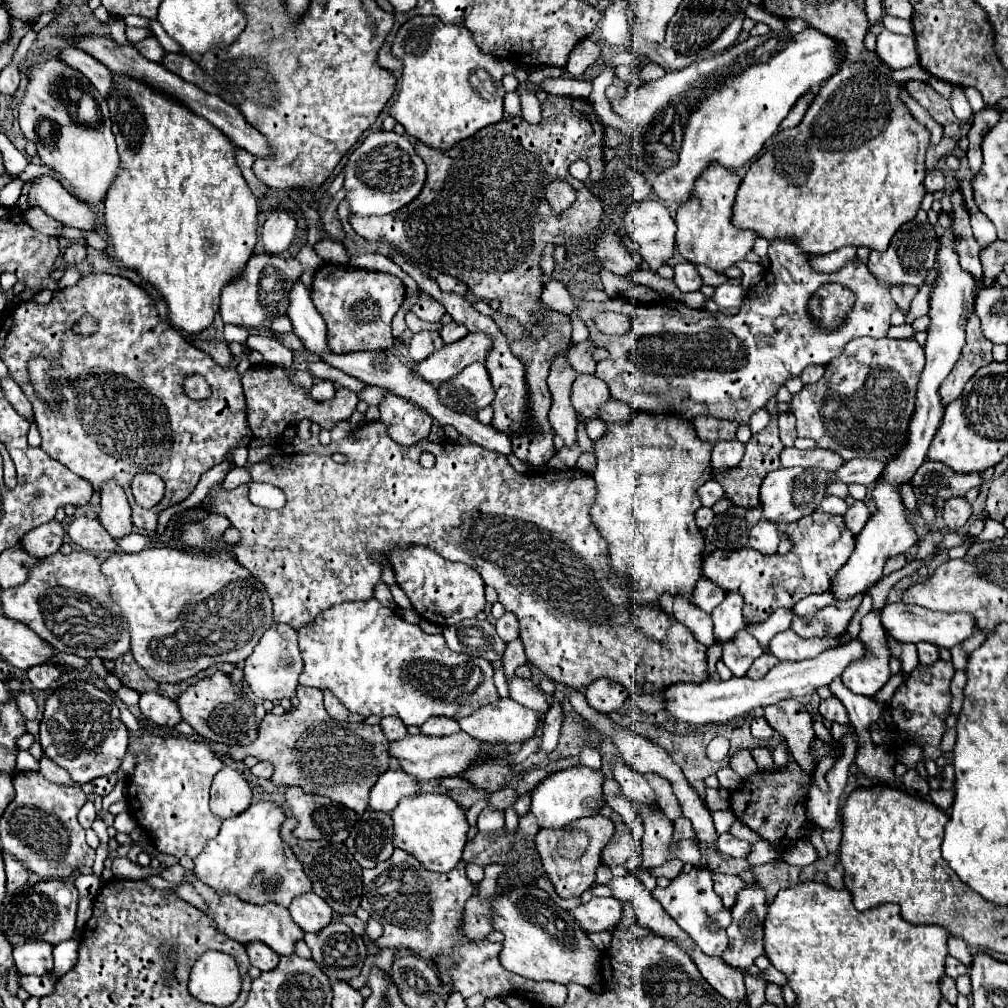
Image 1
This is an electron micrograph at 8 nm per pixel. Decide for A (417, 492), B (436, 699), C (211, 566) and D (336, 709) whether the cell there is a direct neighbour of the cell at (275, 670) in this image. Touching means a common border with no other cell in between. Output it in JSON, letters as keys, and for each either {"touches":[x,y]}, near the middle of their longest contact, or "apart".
{"A":{"touches":[287,624]},"B":{"touches":[300,655]},"C":{"touches":[258,641]},"D":"apart"}

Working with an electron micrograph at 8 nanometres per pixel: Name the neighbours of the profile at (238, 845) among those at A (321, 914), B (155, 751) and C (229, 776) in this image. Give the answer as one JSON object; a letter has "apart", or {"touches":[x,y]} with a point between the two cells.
{"A":{"touches":[299,895]},"B":{"touches":[209,839]},"C":{"touches":[238,814]}}

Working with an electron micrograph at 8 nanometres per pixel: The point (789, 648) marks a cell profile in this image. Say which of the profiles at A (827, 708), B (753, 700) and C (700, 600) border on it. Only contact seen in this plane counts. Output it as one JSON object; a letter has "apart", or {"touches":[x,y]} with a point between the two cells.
{"A":"apart","B":{"touches":[815,655]},"C":"apart"}

